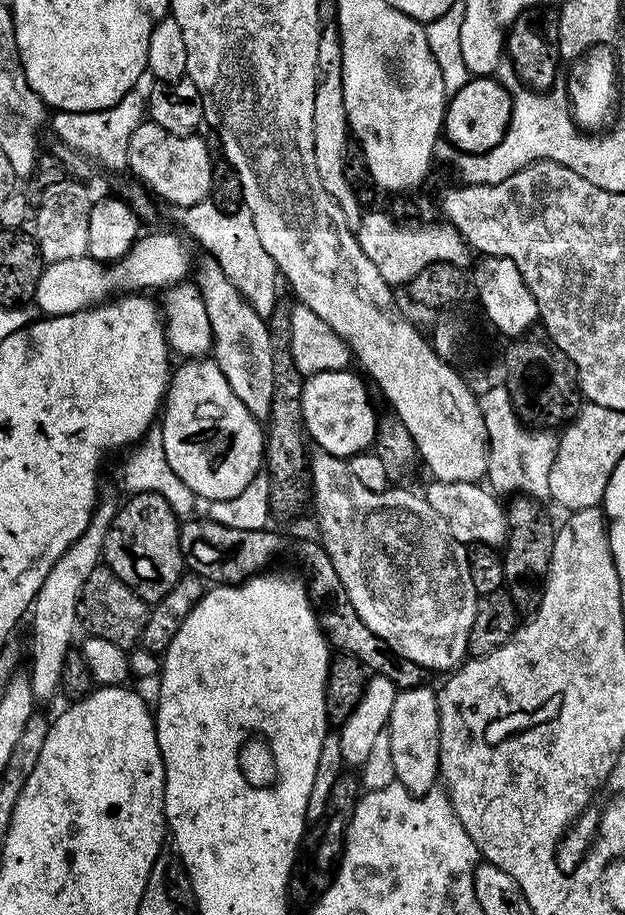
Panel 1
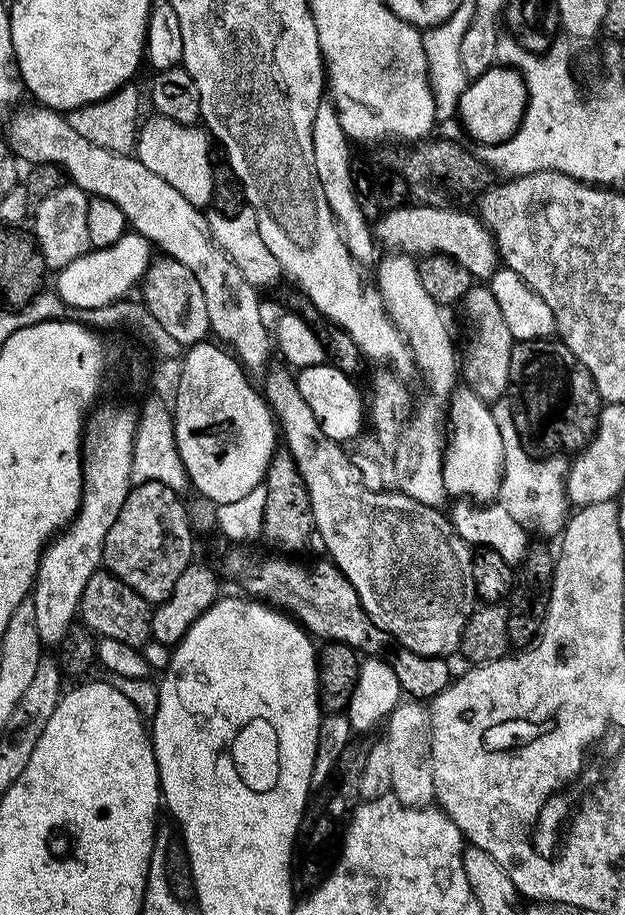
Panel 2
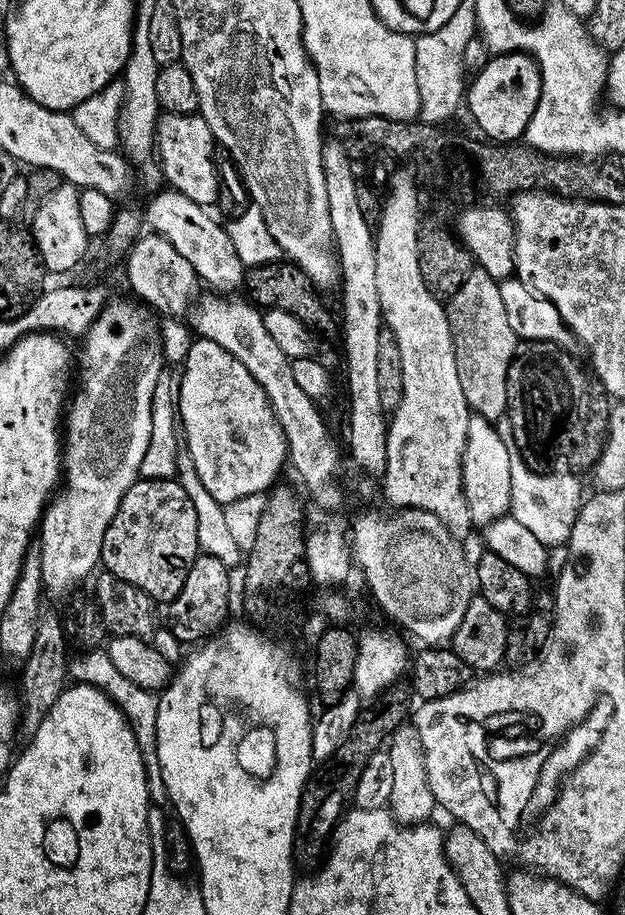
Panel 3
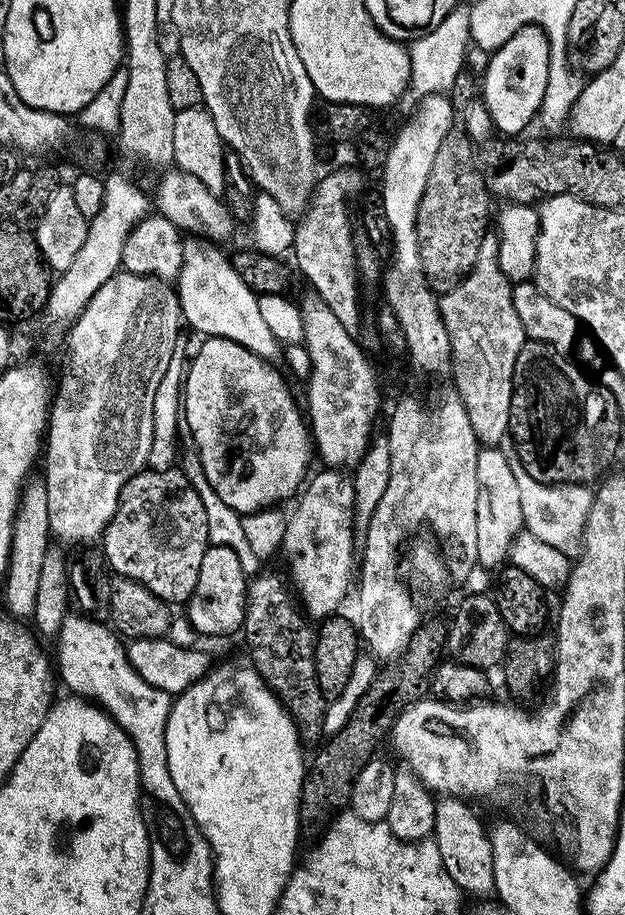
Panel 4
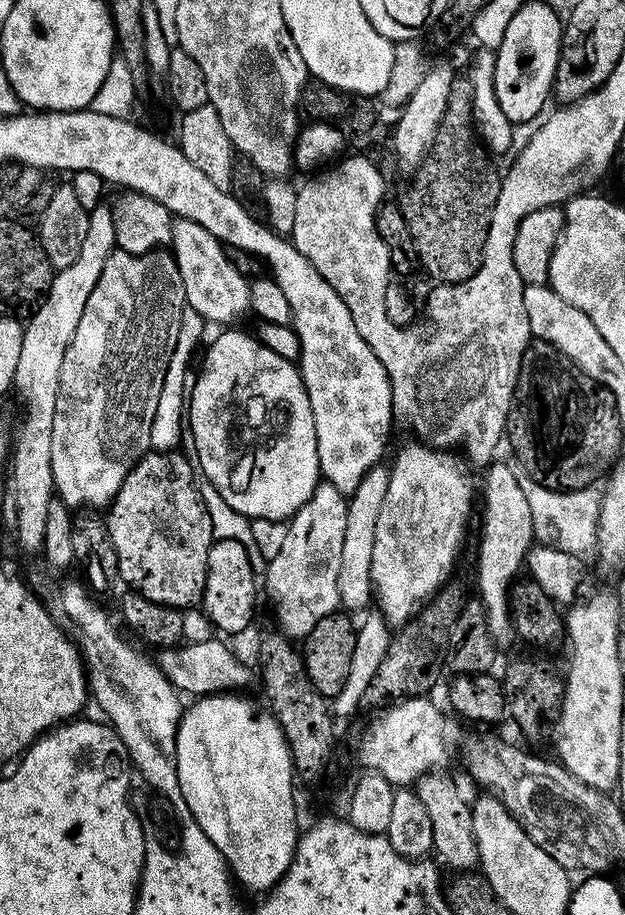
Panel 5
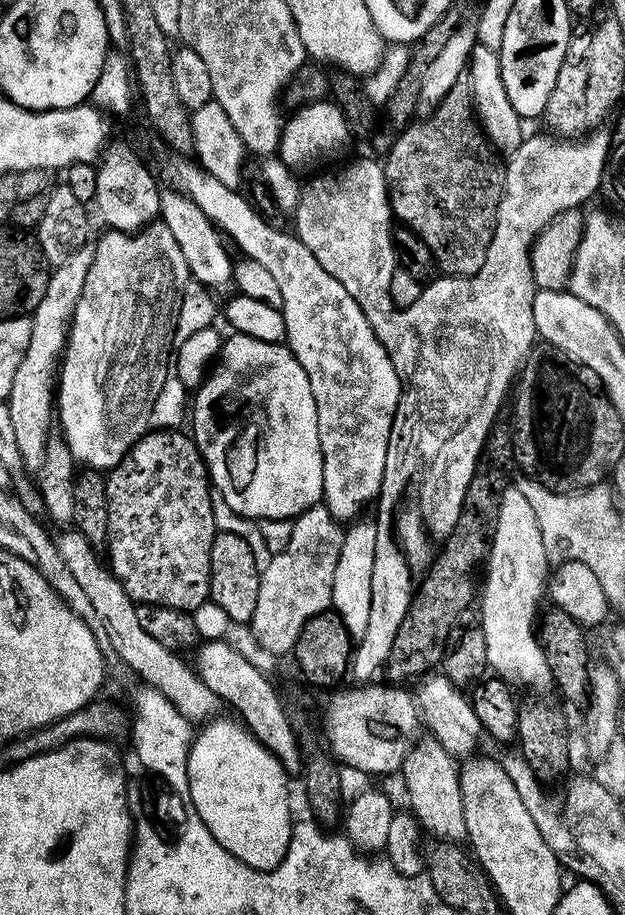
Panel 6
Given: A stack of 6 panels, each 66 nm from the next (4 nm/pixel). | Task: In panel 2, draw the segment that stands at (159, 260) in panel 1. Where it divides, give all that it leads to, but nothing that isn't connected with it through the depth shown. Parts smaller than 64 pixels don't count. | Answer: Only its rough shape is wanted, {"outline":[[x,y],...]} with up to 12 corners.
{"outline":[[125,231],[55,273],[67,307],[124,298],[152,263],[153,245]]}

